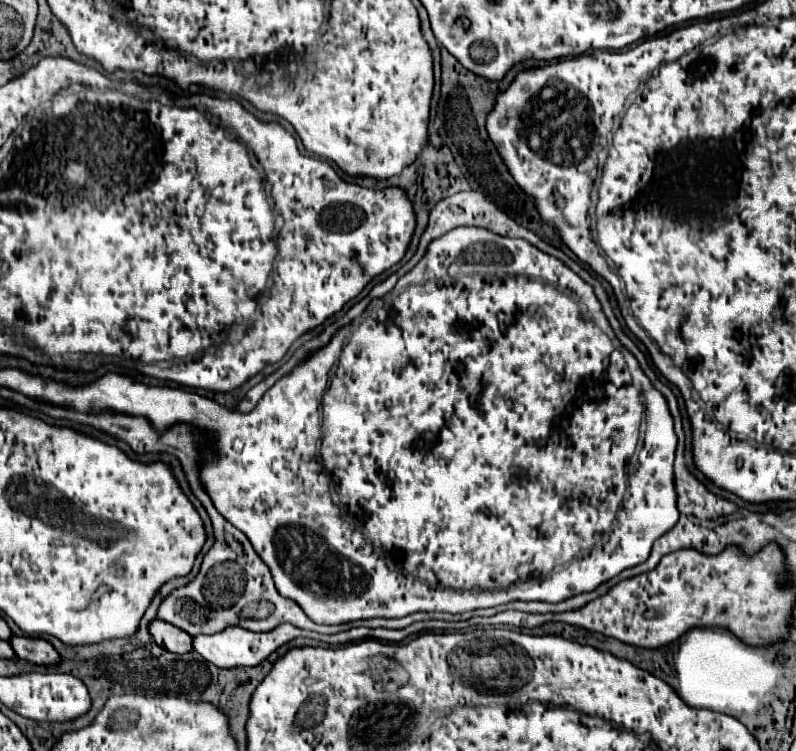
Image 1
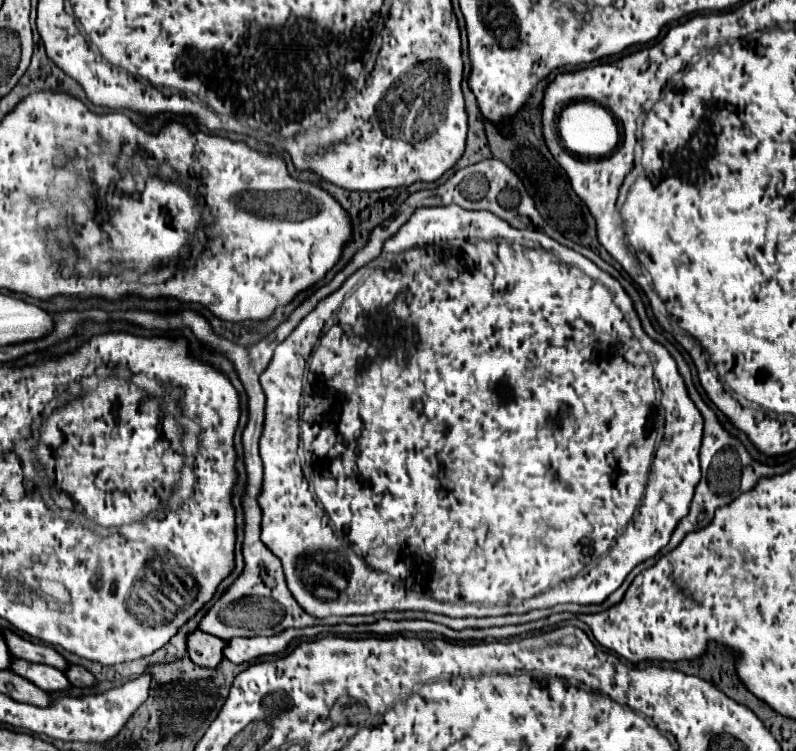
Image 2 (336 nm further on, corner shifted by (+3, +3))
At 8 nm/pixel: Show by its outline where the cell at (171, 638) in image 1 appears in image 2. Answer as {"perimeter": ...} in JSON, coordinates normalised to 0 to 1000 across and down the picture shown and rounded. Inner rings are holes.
{"perimeter":[[[251,839],[239,842],[234,850],[234,863],[236,863],[239,879],[244,884],[259,887],[259,889],[271,889],[276,884],[281,860],[284,860],[284,852],[256,844]]]}

